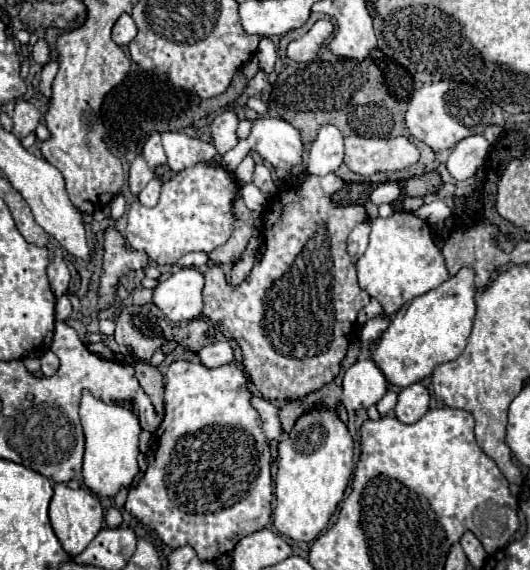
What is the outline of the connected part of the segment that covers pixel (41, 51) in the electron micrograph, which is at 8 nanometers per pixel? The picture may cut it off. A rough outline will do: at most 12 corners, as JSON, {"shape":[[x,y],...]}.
{"shape":[[37,40],[31,56],[45,66],[51,60],[51,48],[45,40]]}

